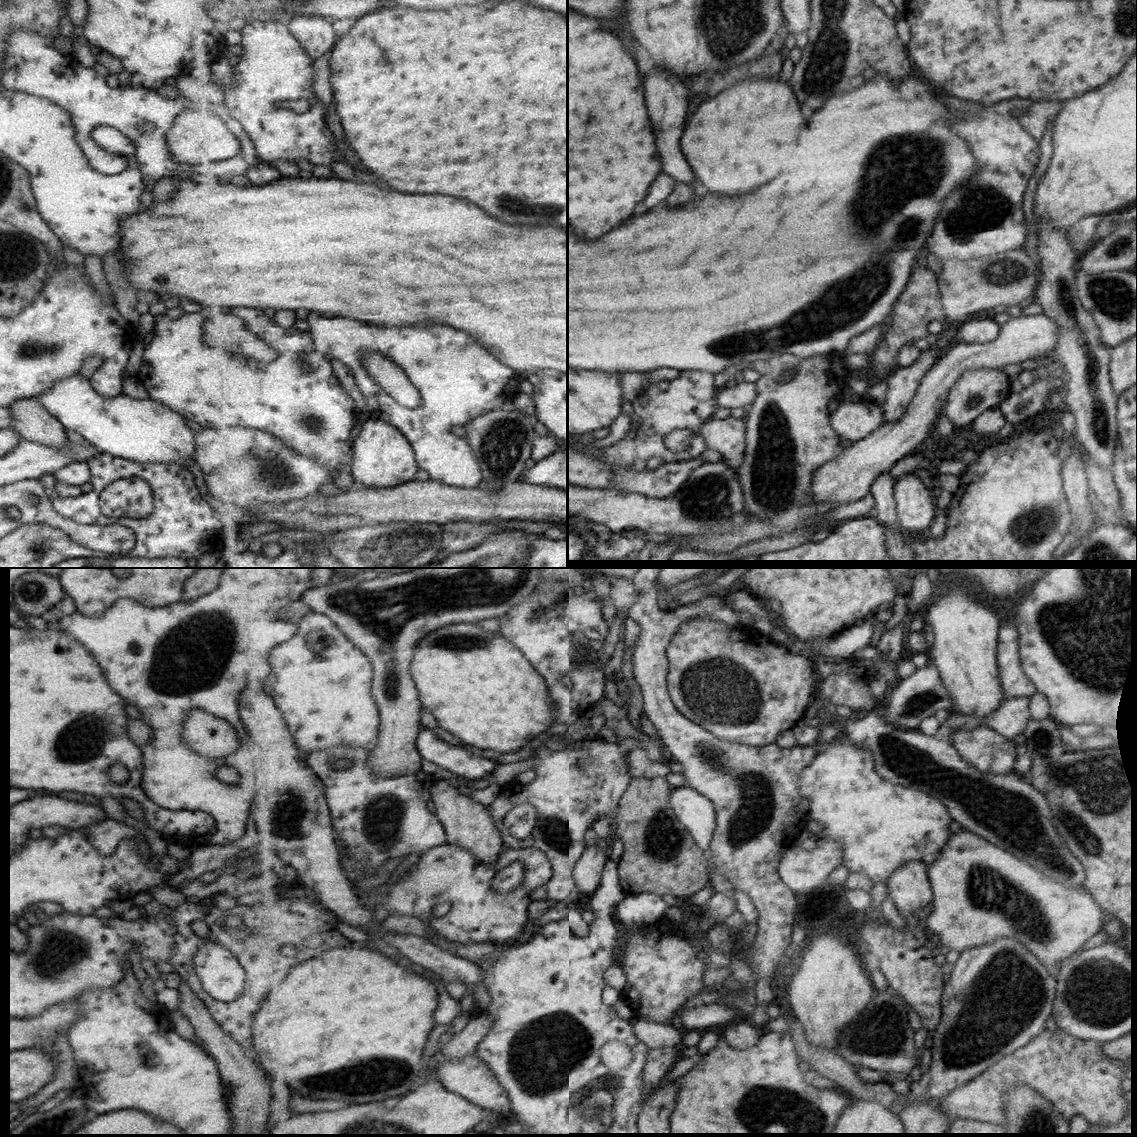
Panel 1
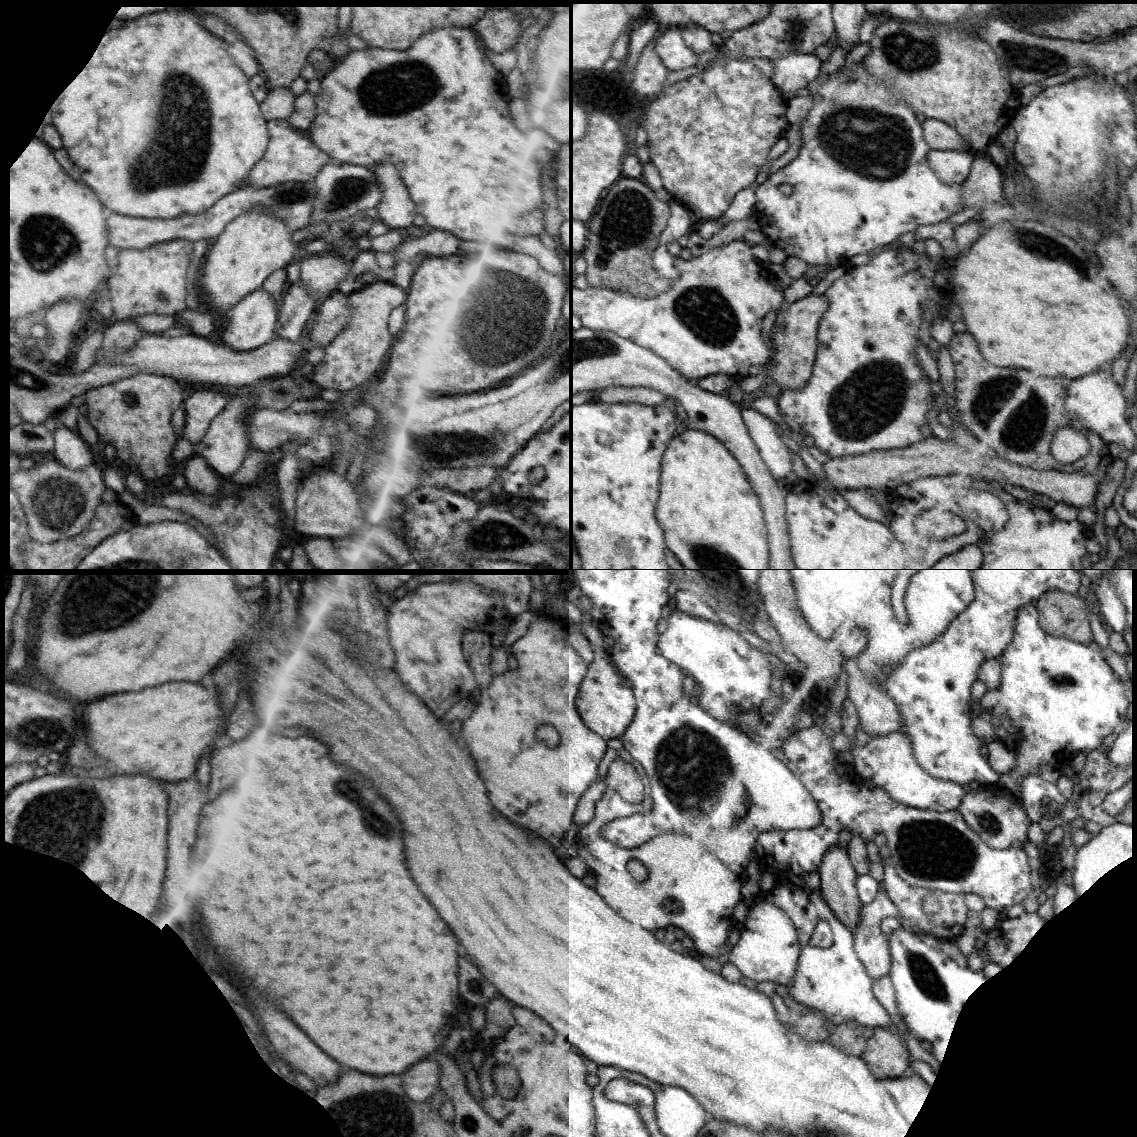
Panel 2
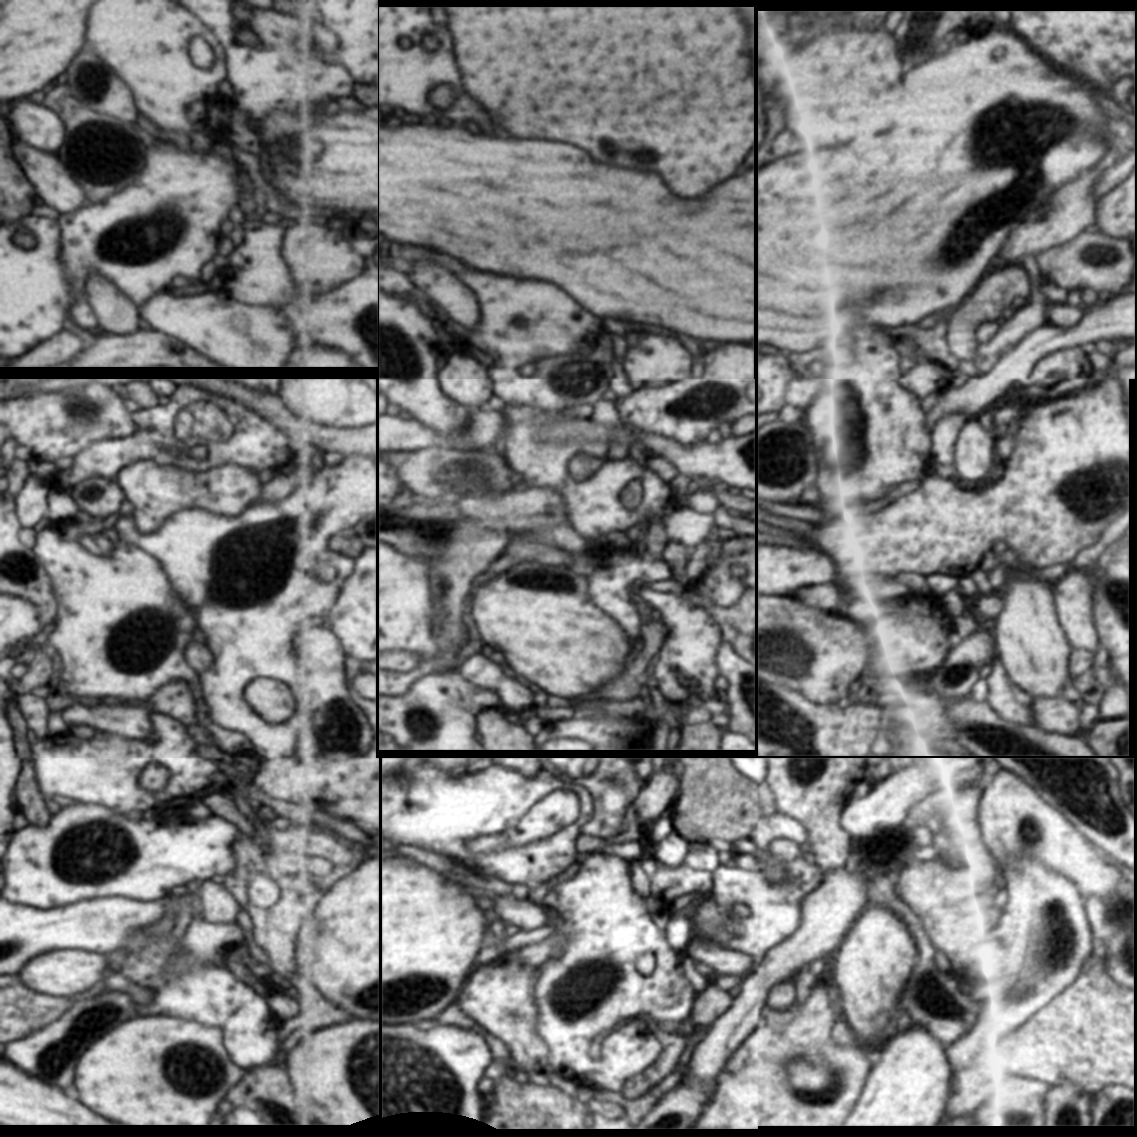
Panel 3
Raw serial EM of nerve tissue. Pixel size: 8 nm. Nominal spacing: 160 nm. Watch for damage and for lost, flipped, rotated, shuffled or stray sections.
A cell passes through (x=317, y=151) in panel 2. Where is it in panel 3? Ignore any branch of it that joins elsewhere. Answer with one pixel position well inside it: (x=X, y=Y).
(x=1073, y=592)

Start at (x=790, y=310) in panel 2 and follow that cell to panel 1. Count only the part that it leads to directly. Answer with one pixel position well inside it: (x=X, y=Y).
(x=470, y=825)

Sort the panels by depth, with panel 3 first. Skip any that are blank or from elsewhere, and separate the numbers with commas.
3, 1, 2

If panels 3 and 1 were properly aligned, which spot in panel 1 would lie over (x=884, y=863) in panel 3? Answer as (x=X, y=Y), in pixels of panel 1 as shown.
(x=834, y=909)

